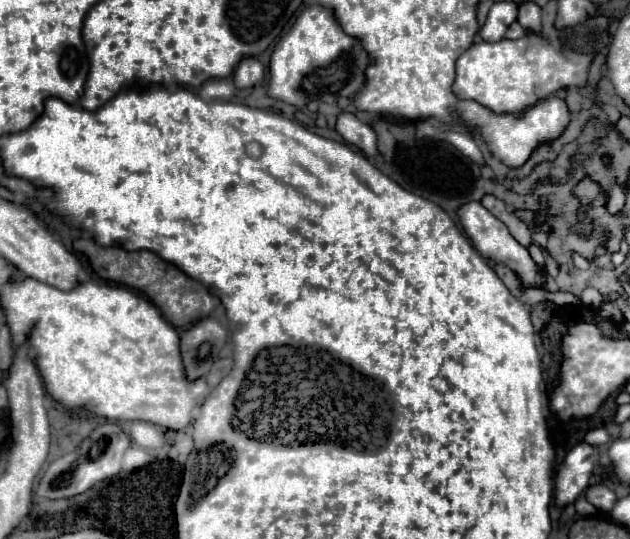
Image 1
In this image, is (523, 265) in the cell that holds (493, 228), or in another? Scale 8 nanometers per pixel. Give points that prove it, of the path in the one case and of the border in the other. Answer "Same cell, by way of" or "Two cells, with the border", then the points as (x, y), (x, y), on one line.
Same cell, by way of (510, 244)

